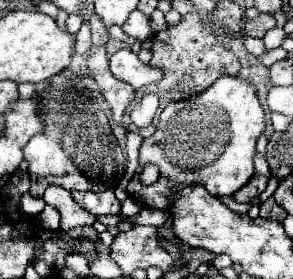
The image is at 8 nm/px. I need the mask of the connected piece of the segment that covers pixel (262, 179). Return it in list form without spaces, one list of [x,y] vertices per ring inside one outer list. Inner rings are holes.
[[[256,152],[254,164],[256,164],[254,176],[248,180],[246,186],[242,186],[242,188],[234,194],[234,200],[236,200],[236,202],[250,202],[250,200],[258,198],[258,196],[266,190],[266,184],[268,184],[270,176],[272,176],[272,174],[270,174],[270,168],[268,168],[268,162],[266,162],[266,158],[264,158],[262,154]]]

